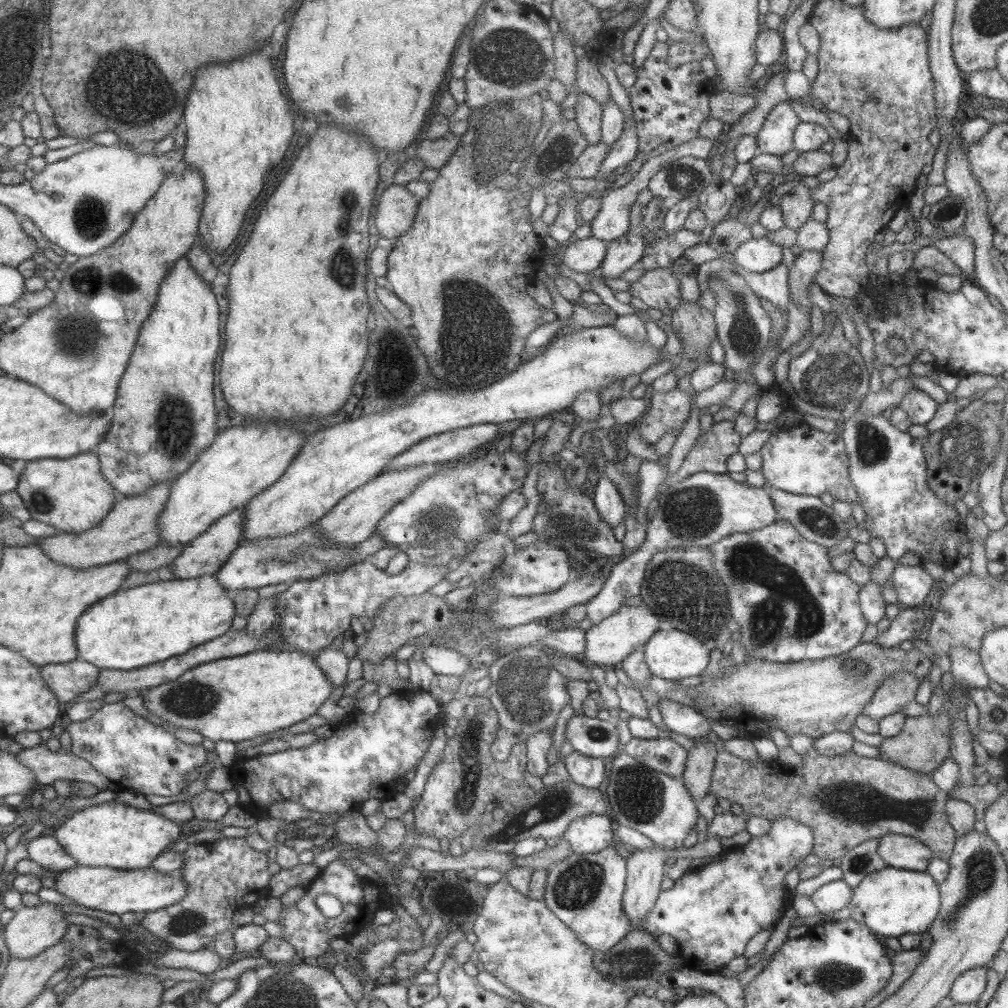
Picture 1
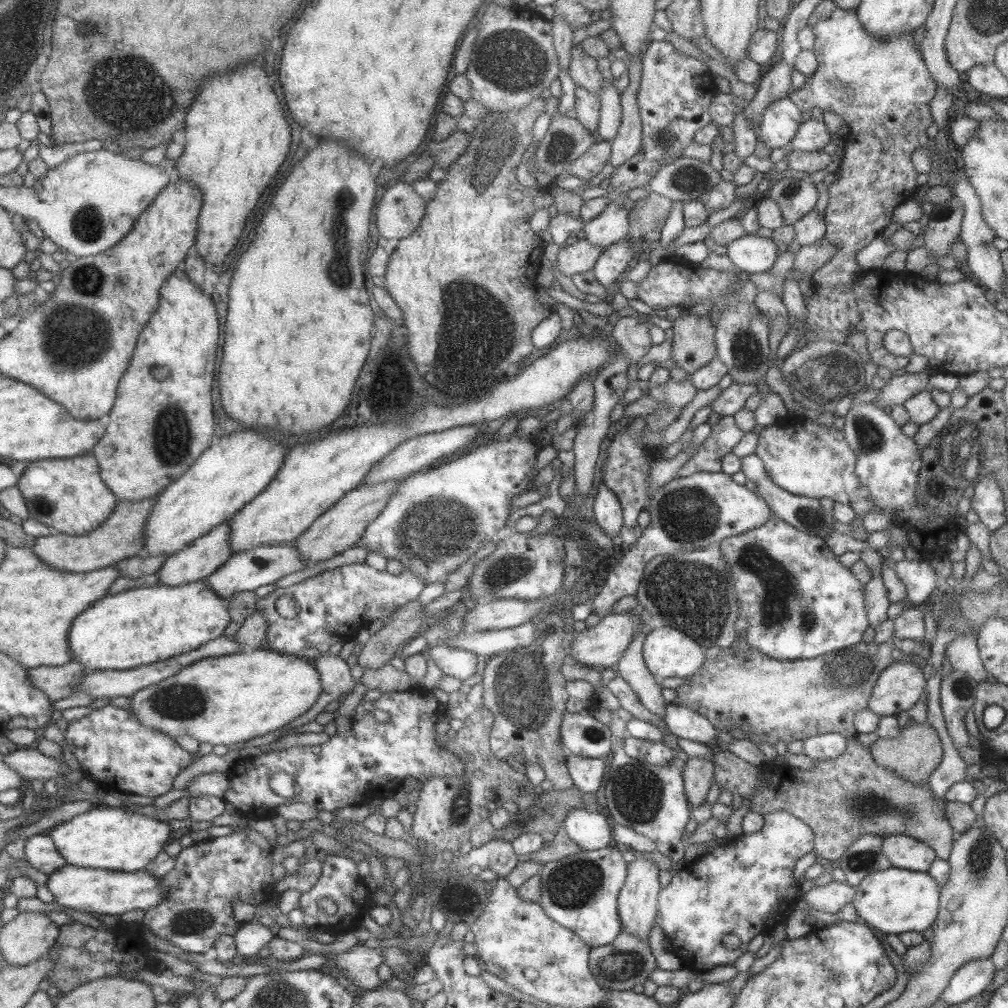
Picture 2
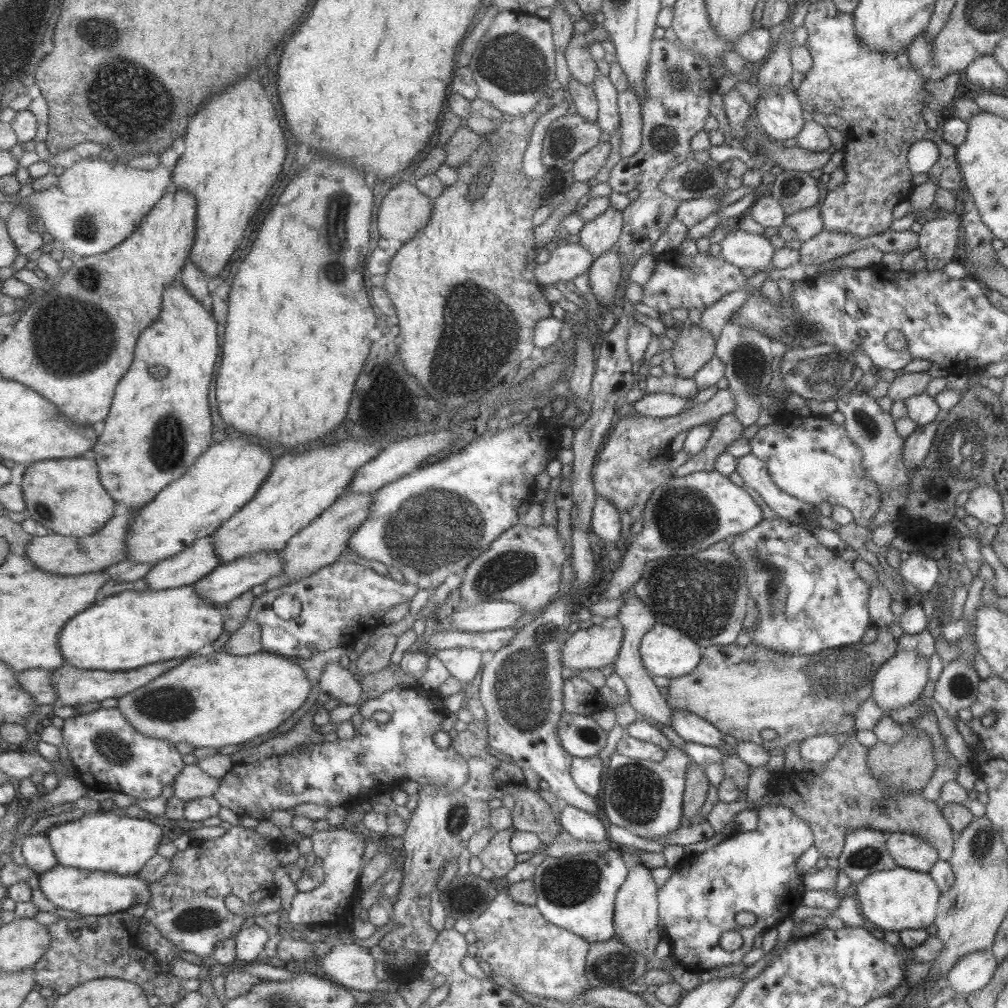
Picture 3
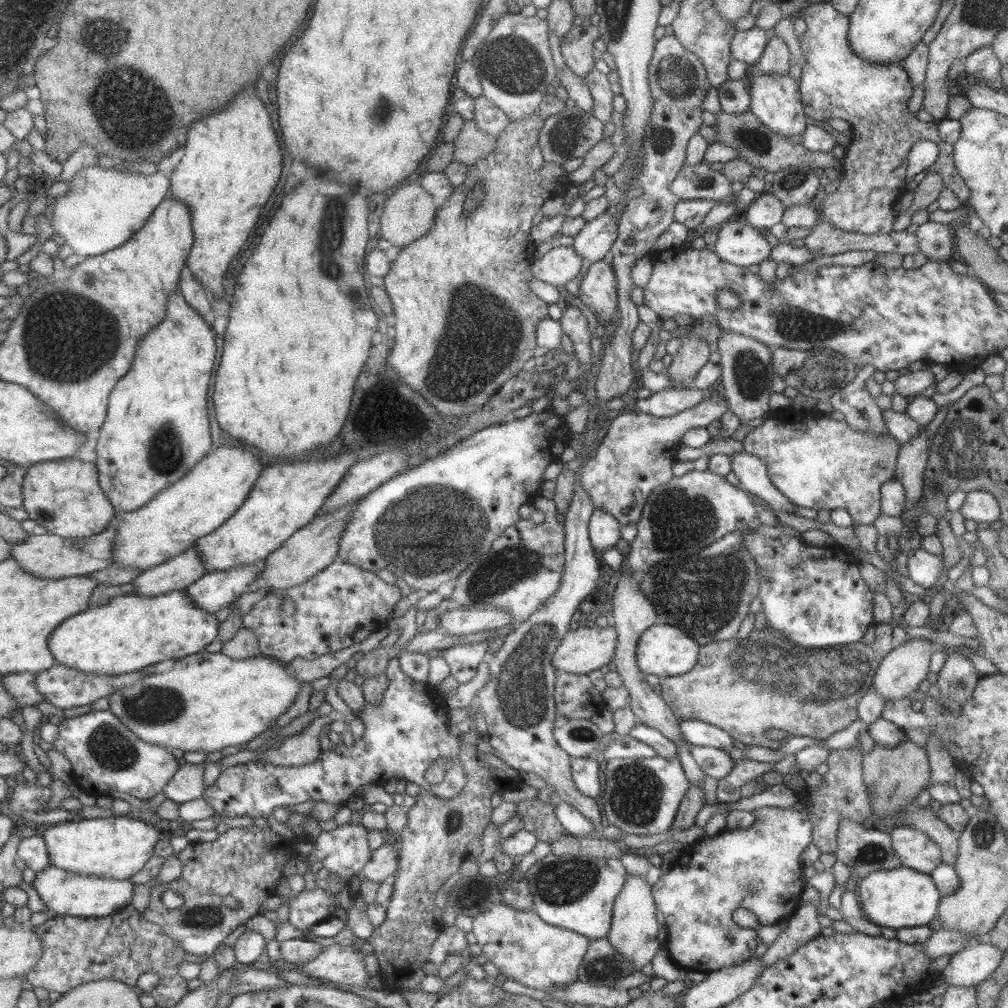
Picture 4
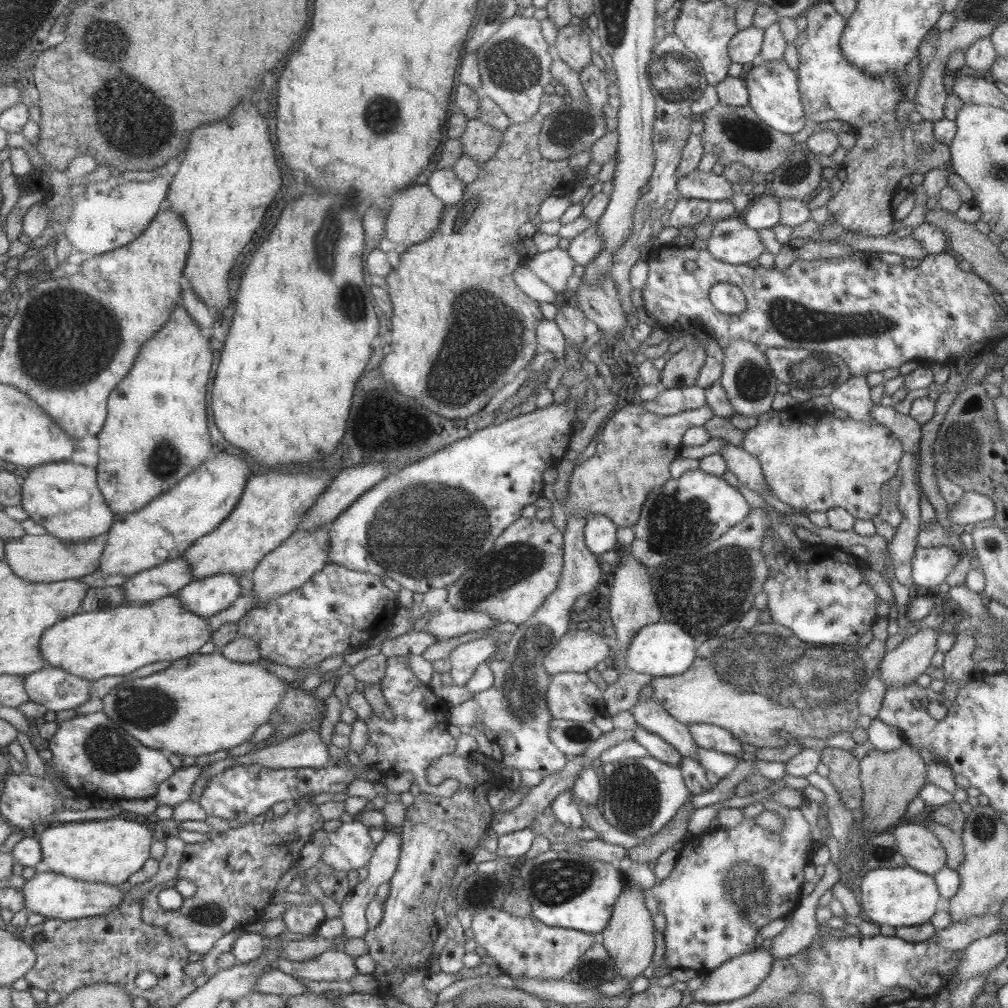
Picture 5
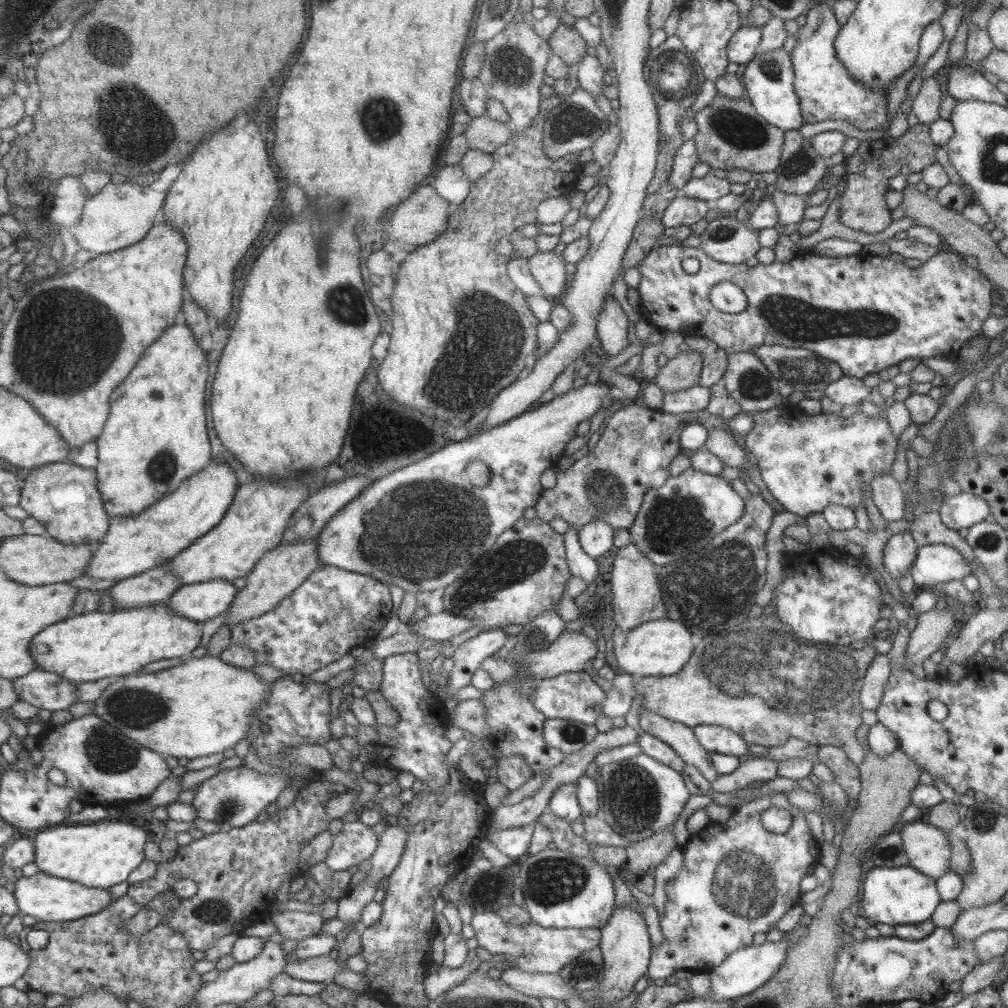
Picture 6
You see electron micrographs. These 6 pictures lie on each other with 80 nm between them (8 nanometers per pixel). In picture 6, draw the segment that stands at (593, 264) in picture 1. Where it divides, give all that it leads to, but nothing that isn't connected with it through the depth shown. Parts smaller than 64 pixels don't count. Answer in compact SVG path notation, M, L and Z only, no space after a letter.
M538 251L528 258L528 263L531 277L551 300L554 296L561 296L568 288L562 256L555 255L552 251Z

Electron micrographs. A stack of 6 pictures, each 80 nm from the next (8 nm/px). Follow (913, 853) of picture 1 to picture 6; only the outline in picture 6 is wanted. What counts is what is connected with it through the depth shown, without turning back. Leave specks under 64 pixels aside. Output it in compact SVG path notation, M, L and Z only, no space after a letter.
M914 820L900 823L896 829L909 865L935 880L950 870L951 849L945 830Z

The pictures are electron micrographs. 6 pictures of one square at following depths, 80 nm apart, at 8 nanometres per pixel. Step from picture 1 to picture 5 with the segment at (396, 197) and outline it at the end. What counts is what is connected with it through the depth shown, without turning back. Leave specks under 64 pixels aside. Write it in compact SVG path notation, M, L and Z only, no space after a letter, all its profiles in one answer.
M411 185L384 210L384 237L395 244L394 251L401 254L412 244L427 240L437 230L444 209L444 204L433 196L427 185Z

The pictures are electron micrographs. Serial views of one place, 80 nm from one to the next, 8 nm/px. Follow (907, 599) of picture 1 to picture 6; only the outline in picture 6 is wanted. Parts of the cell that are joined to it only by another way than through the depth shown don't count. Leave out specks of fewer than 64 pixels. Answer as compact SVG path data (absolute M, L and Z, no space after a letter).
M929 544L918 548L909 571L915 588L922 589L939 582L961 580L971 573L971 566L953 546Z

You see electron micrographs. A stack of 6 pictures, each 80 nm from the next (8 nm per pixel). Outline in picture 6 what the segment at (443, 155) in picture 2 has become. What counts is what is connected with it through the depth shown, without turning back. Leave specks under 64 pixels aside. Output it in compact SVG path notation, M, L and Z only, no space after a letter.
M481 115L469 121L462 136L467 139L469 149L491 154L498 146L505 144L511 138L512 132L510 122L497 122L487 115Z

